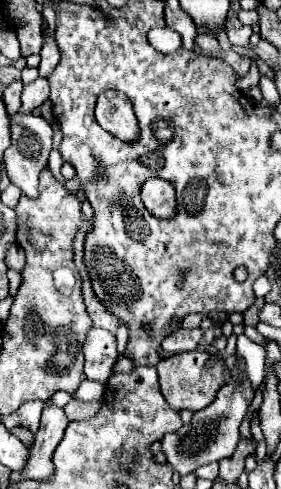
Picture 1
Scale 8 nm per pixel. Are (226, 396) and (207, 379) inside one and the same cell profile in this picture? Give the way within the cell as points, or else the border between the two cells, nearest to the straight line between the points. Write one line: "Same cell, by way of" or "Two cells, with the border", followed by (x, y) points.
Two cells, with the border (193, 413), (211, 404), (216, 397), (217, 389), (220, 389), (220, 386), (227, 380), (225, 361)

